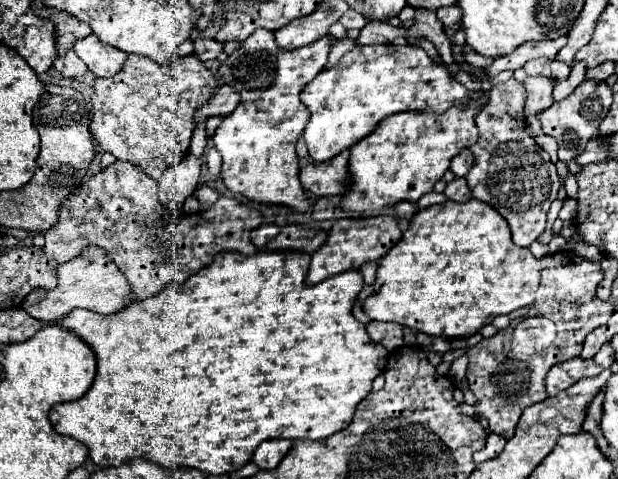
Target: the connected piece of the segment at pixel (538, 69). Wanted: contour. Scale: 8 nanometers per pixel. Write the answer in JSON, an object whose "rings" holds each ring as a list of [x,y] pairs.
{"rings":[[[548,58],[530,60],[530,62],[526,62],[524,70],[526,70],[528,74],[542,74],[542,76],[548,76],[548,78],[552,78],[552,72],[550,72],[550,60],[548,60]]]}

